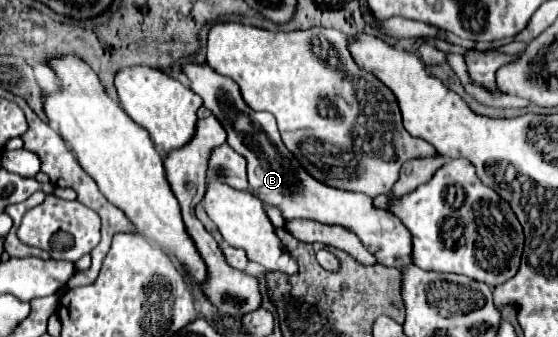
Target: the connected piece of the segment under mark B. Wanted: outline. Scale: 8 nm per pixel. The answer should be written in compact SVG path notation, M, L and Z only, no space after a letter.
M184 62L182 66L182 72L186 74L186 78L190 80L190 90L196 92L202 100L204 100L204 106L220 120L220 124L224 126L228 138L226 142L246 158L248 162L248 182L250 182L250 190L252 194L256 194L264 204L270 204L270 206L278 206L284 214L286 220L292 220L292 218L310 218L310 220L316 220L316 222L322 222L322 224L340 224L340 226L346 226L350 228L354 234L360 236L362 244L378 258L380 264L384 266L394 266L394 268L400 268L400 266L406 266L410 264L410 250L412 250L412 236L408 234L406 226L394 216L394 214L388 214L386 210L378 210L372 206L372 198L370 196L364 196L360 192L344 192L344 190L338 190L338 188L330 188L318 180L314 180L300 164L298 160L288 152L288 148L284 146L284 142L280 140L280 132L276 128L276 120L272 114L268 112L256 112L252 110L244 100L242 100L242 94L240 94L240 88L238 84L232 80L232 78L226 78L222 74L218 74L214 68L210 68L208 62L204 64L198 64L198 62Z

